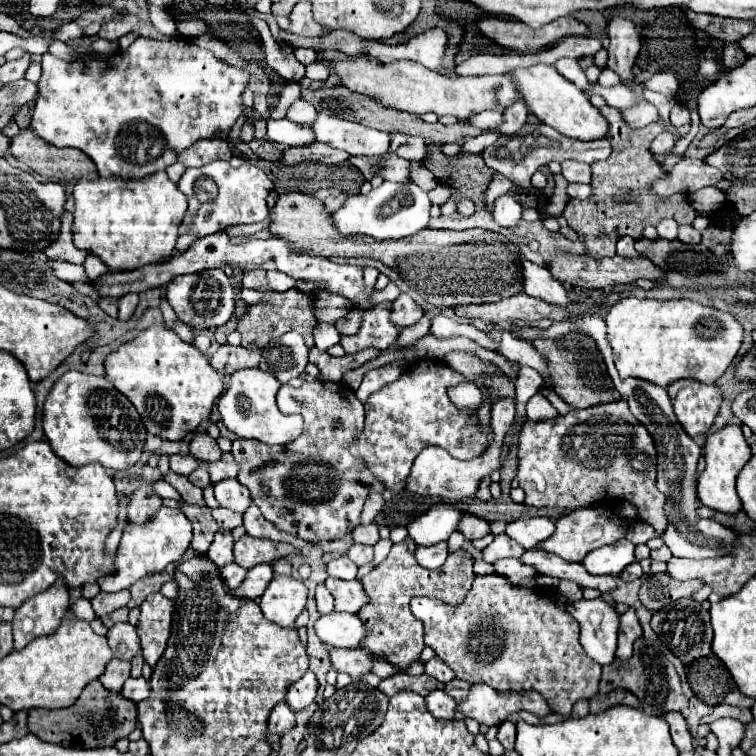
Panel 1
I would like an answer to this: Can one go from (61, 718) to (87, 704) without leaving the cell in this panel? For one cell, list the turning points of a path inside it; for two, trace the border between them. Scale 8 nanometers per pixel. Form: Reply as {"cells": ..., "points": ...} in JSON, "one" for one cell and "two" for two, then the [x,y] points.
{"cells":"one","points":[[74,709]]}

